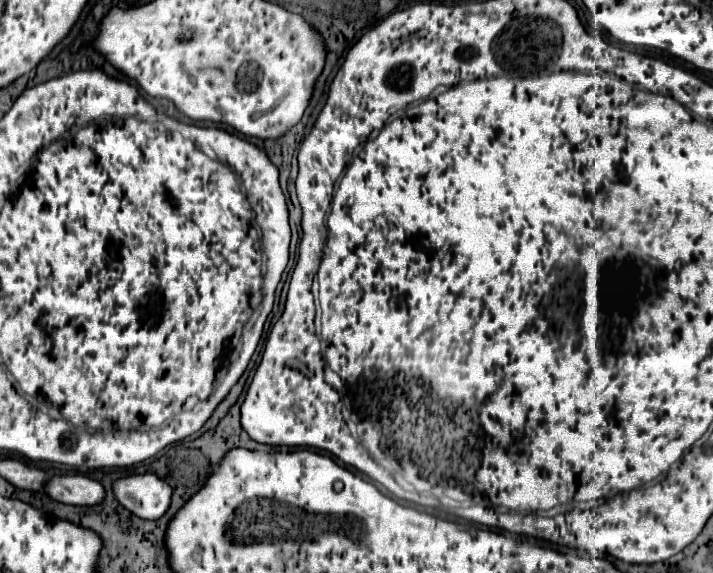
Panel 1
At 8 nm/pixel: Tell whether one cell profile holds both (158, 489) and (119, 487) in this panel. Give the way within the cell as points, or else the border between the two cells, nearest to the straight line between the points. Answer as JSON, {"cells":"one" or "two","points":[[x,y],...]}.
{"cells":"one","points":[[138,486]]}

